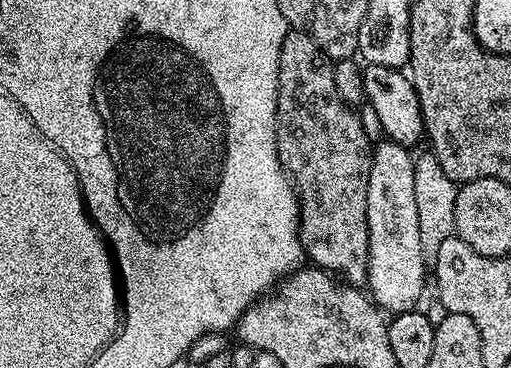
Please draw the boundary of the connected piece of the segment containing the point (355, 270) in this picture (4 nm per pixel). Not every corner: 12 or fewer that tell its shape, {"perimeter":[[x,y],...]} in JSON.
{"perimeter":[[307,32],[276,142],[311,265],[366,283],[372,143]]}

